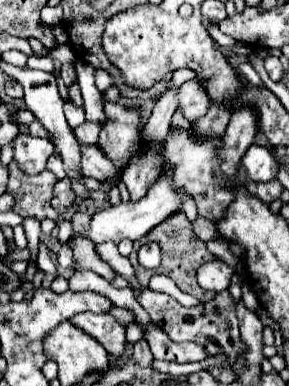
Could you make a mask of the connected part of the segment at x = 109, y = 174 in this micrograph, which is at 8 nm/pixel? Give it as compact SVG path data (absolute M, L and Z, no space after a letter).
M87 146L83 150L83 174L87 178L95 178L99 182L119 182L121 180L121 168L115 166L103 152L99 152L97 146Z

